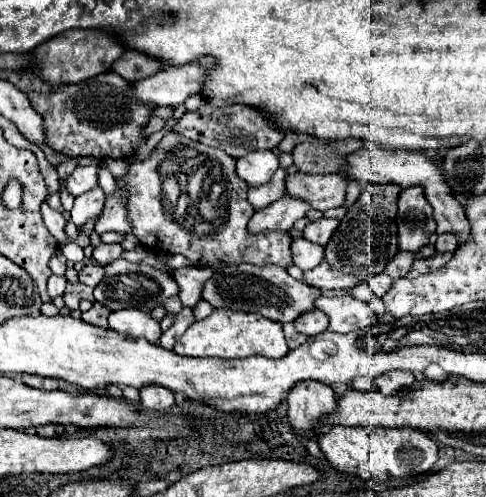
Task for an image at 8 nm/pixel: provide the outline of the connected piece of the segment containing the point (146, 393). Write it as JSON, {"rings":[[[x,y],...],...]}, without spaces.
{"rings":[[[147,385],[145,389],[141,389],[141,405],[149,411],[165,411],[175,403],[173,393],[169,393],[169,389],[157,387],[157,385]]]}

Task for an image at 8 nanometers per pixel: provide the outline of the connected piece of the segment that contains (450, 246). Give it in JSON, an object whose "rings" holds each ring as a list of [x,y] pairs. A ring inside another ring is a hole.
{"rings":[[[447,233],[443,237],[437,237],[435,249],[437,249],[437,253],[455,253],[459,249],[457,237],[453,237],[453,233]]]}

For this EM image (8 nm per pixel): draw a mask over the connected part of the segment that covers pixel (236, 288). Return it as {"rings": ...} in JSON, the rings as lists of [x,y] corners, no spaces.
{"rings":[[[243,263],[243,265],[217,269],[213,277],[205,283],[201,299],[209,301],[213,307],[229,307],[229,309],[247,311],[247,313],[259,313],[279,323],[293,323],[303,313],[315,309],[315,297],[319,295],[321,295],[319,289],[293,279],[283,267],[277,267],[277,265],[257,267],[257,265]]]}

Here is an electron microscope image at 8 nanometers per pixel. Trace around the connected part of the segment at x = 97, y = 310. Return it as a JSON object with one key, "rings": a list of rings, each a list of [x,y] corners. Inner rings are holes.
{"rings":[[[93,303],[93,307],[87,313],[81,313],[81,319],[85,323],[97,325],[97,327],[107,327],[107,317],[109,317],[109,309],[99,303]]]}

